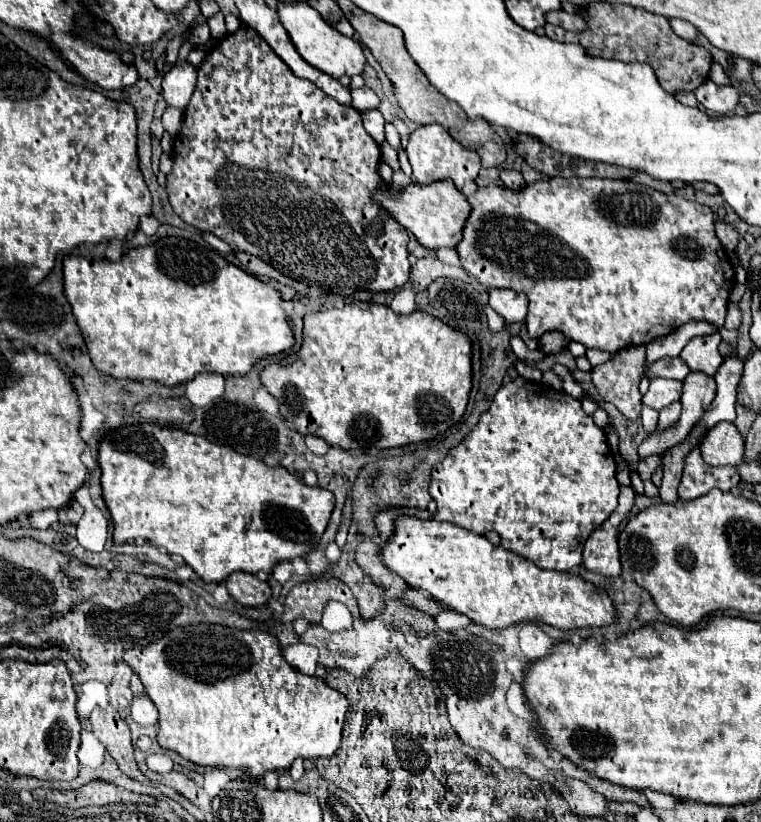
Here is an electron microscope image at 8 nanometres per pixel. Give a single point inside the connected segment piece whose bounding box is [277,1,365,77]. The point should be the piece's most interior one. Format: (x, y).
(322, 46)

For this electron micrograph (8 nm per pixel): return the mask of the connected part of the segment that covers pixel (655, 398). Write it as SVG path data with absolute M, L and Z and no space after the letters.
M655 377L655 379L650 379L649 390L643 396L642 402L660 411L667 405L679 401L679 397L681 397L681 381Z

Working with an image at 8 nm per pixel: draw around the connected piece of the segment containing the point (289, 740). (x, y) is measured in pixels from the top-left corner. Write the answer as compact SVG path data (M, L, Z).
M201 623L173 629L147 647L133 647L125 651L123 659L139 675L159 709L159 745L191 763L231 767L261 777L267 771L289 769L297 757L333 757L341 745L341 727L349 709L347 697L325 685L323 679L295 671L283 659L279 641L271 633Z

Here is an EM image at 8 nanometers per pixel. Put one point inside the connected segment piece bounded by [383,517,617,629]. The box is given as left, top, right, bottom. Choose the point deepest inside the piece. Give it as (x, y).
(467, 573)

